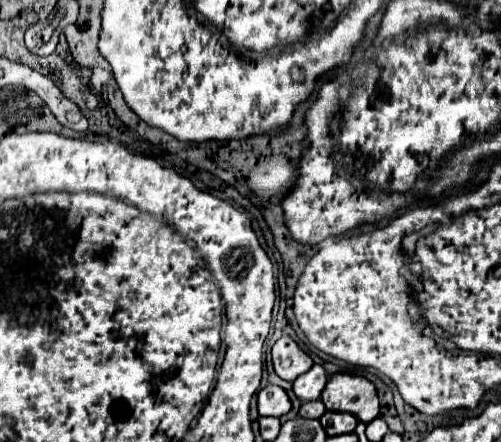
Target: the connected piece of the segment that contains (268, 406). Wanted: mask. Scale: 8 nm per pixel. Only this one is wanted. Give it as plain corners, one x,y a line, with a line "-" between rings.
267,385
265,389
261,389
257,395
257,401
259,401
259,415
281,417
281,415
289,413
289,409
291,409
291,401
289,401
285,389
281,389
277,385

